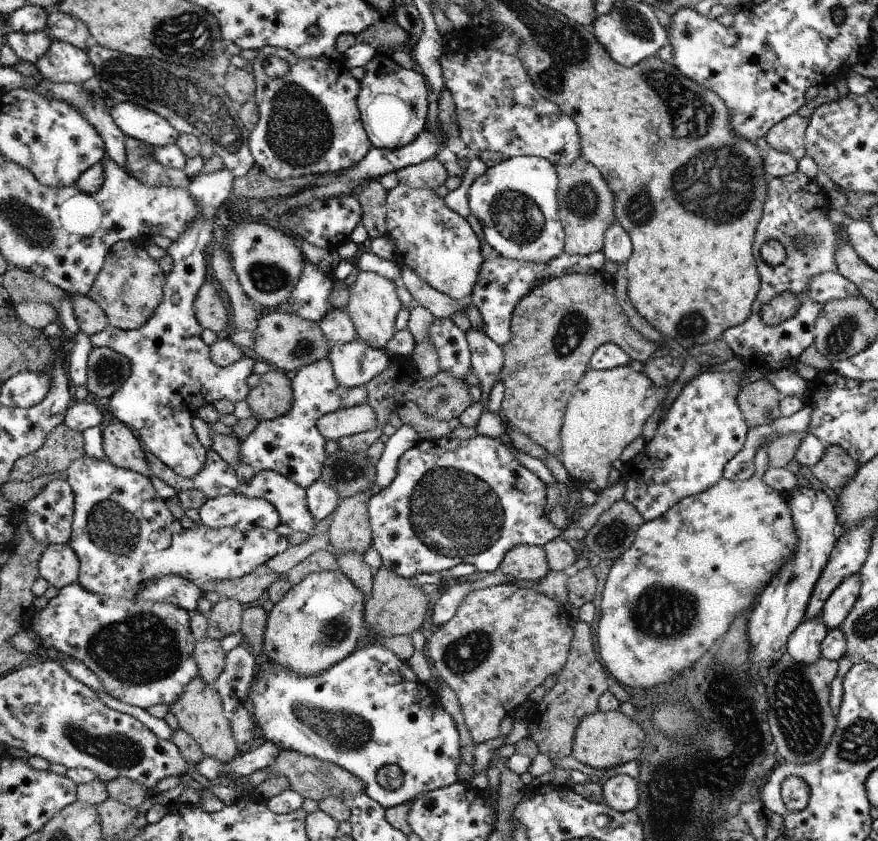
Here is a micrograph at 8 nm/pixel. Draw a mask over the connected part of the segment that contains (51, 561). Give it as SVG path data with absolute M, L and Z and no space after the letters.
M51 544L41 560L41 575L58 590L76 583L80 576L80 559L69 544Z

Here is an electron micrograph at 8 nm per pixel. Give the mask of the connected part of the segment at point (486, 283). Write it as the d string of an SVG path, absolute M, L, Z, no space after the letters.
M493 251L482 263L469 302L479 309L483 320L483 331L500 346L505 345L511 337L511 316L515 306L536 287L552 277L564 275L587 275L604 273L605 256L602 251L587 255L569 255L562 251L557 257L545 263L526 262L507 259Z

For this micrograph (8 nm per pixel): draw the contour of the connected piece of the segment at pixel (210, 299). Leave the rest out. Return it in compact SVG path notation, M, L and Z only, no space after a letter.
M206 281L197 294L196 317L203 329L209 328L214 332L220 332L228 324L230 311L222 304L218 290L211 281Z

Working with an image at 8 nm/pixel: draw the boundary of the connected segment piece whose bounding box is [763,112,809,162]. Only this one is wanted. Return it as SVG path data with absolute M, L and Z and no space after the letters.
M798 112L774 125L763 139L772 149L791 154L797 162L807 155L805 151L805 130L809 119Z

